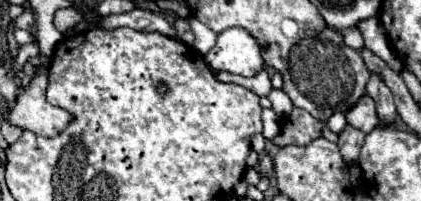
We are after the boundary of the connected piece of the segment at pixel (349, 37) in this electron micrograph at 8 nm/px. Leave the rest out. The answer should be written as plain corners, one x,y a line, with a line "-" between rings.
358,28
342,30
342,36
344,36
344,40
346,40
346,46
350,46
350,48
354,48
354,50
362,48
362,44
364,44
364,40
362,40
362,36
360,36

